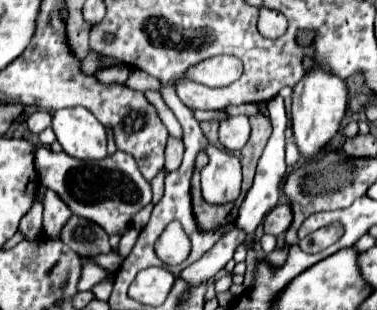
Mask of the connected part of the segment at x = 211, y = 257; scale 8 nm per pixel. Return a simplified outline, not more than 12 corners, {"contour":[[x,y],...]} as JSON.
{"contour":[[236,224],[182,278],[200,284],[232,260],[246,232]]}

